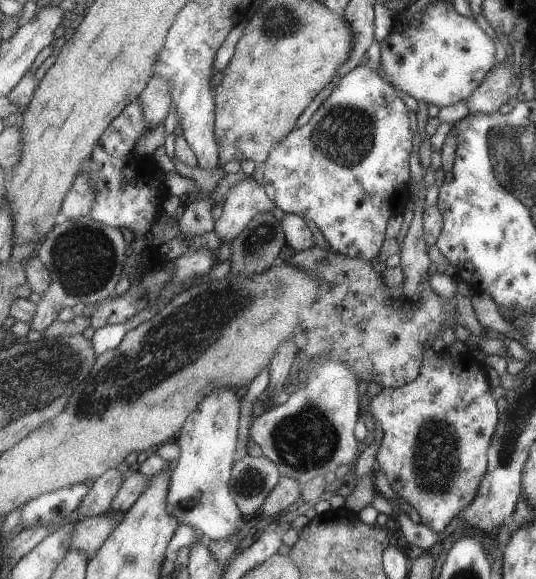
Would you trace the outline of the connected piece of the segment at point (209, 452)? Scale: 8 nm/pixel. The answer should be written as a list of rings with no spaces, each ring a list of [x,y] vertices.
[[[216,388],[183,424],[182,431],[174,440],[179,446],[180,457],[174,461],[168,486],[167,512],[176,516],[180,524],[202,530],[207,540],[218,542],[228,540],[244,528],[240,508],[228,492],[240,414],[240,402],[234,392],[234,388]]]

